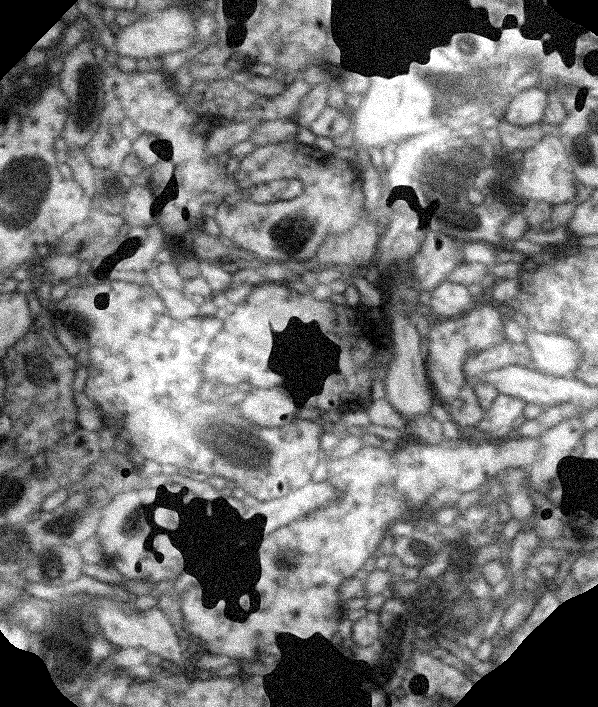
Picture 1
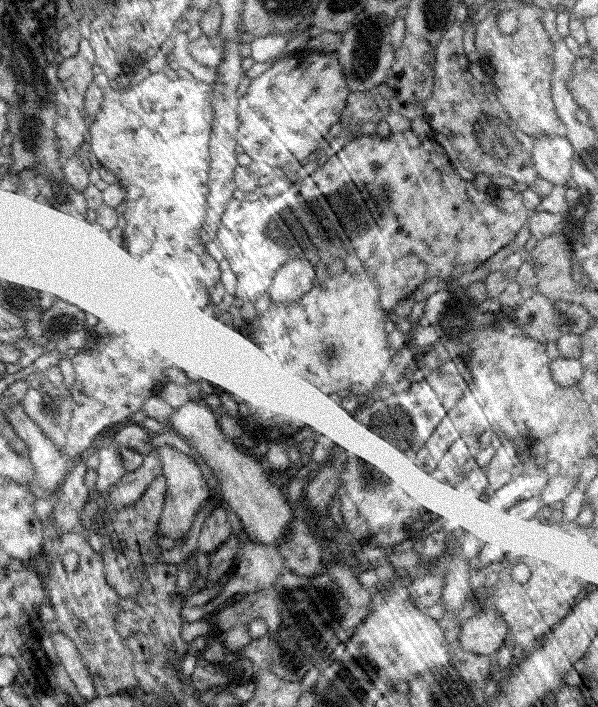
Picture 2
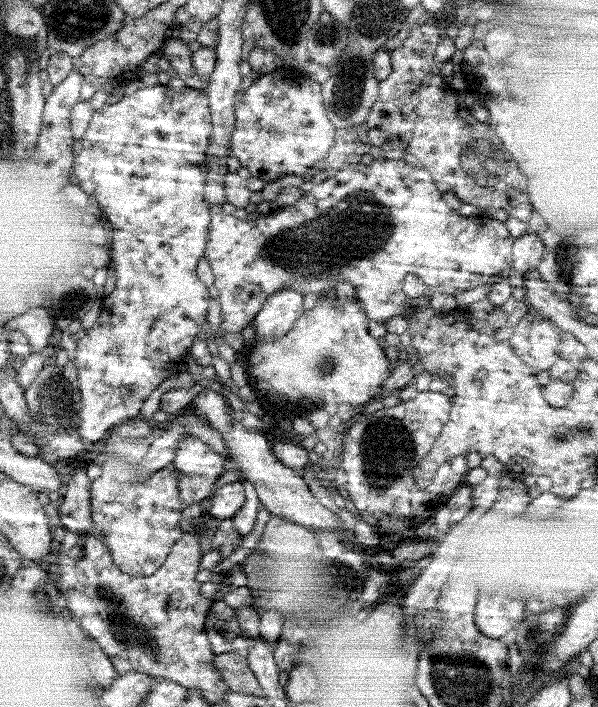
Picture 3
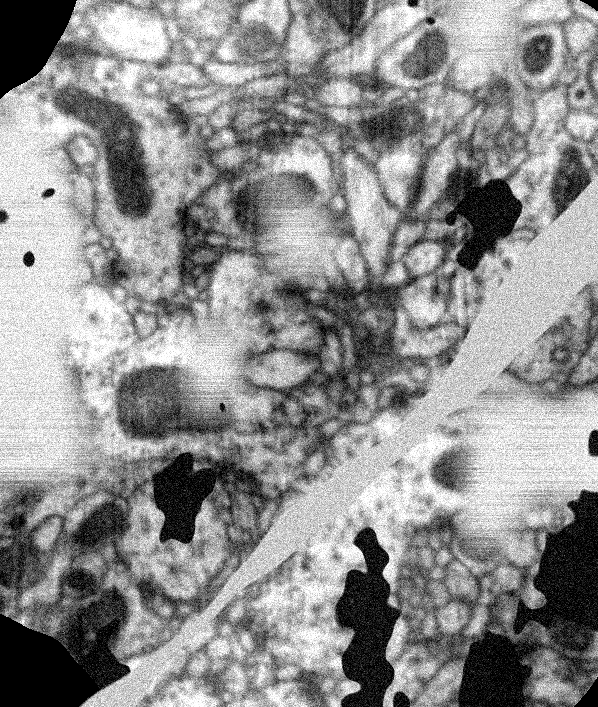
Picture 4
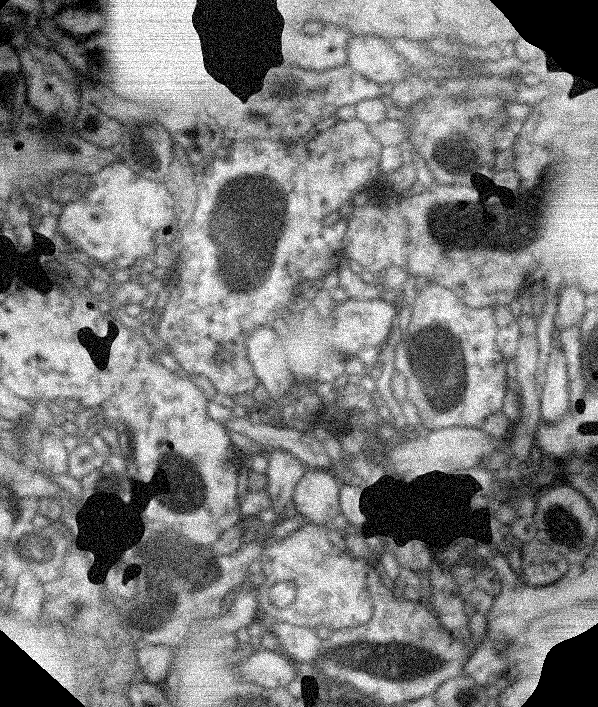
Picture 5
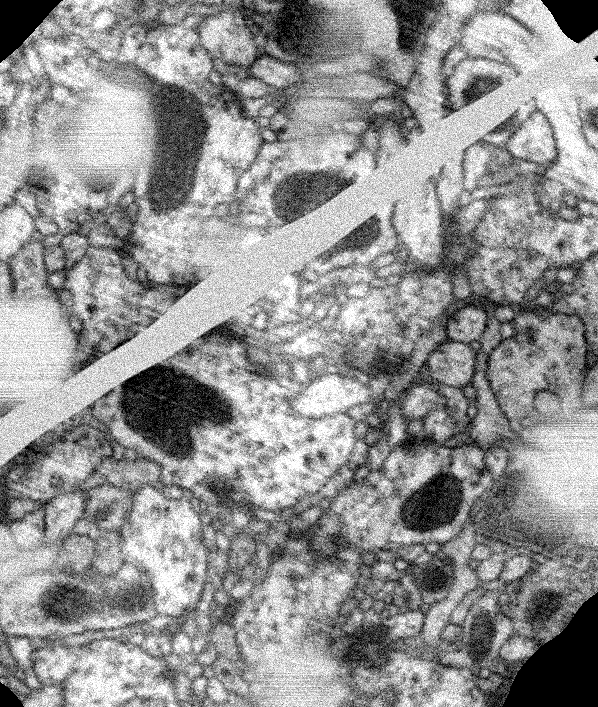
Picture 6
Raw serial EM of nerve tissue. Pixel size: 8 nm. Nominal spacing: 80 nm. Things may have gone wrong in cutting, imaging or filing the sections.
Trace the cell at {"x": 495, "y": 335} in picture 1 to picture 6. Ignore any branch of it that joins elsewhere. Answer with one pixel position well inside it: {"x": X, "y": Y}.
{"x": 453, "y": 362}

